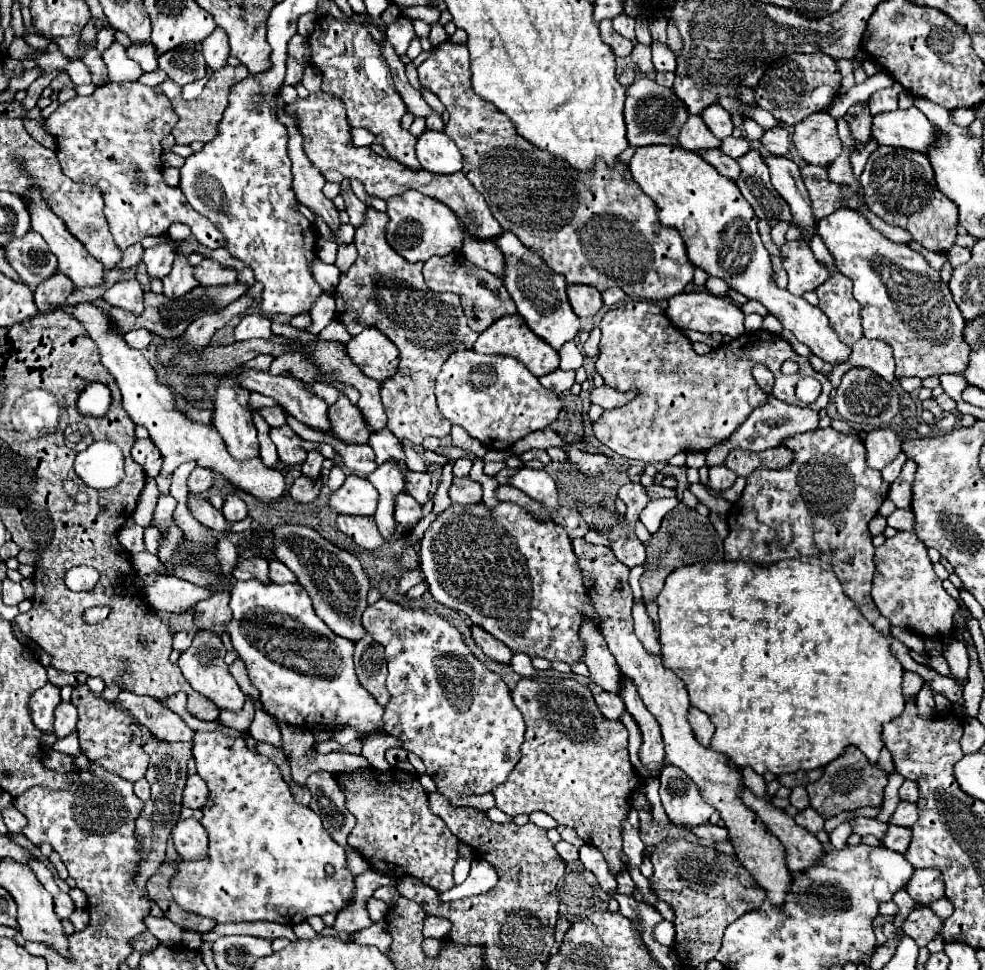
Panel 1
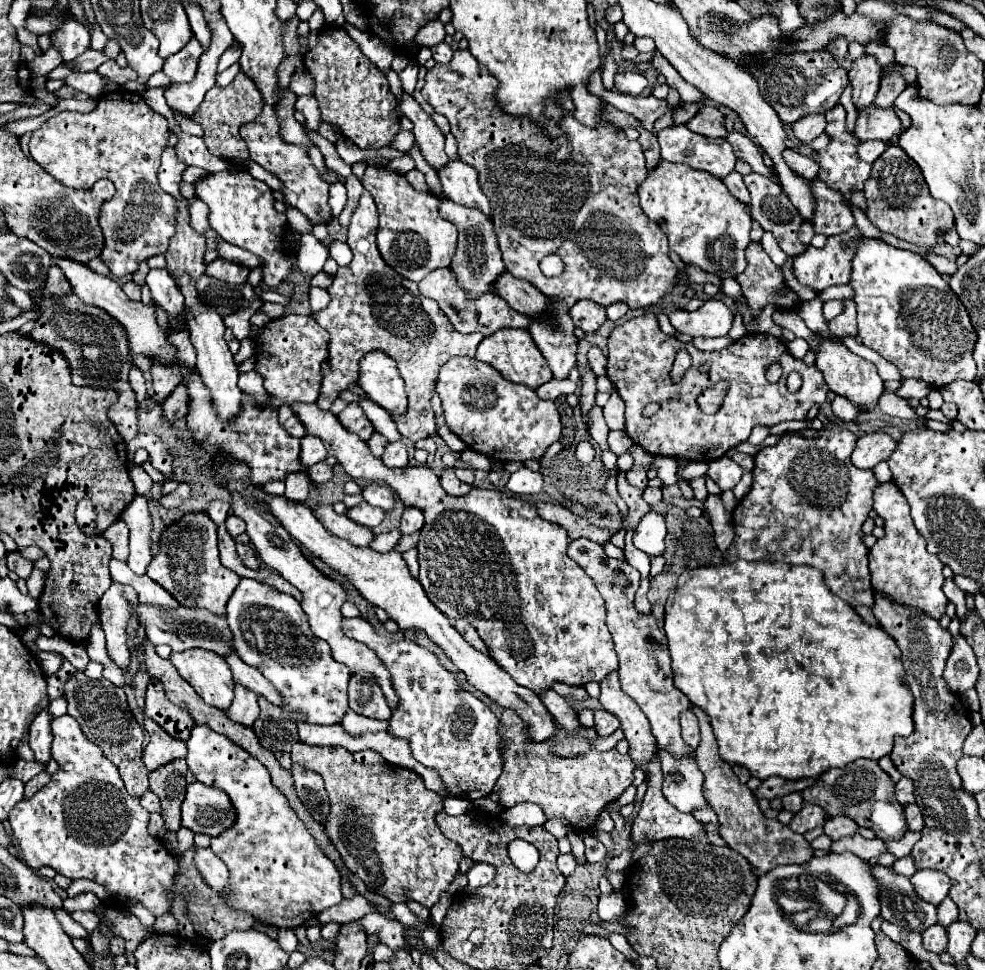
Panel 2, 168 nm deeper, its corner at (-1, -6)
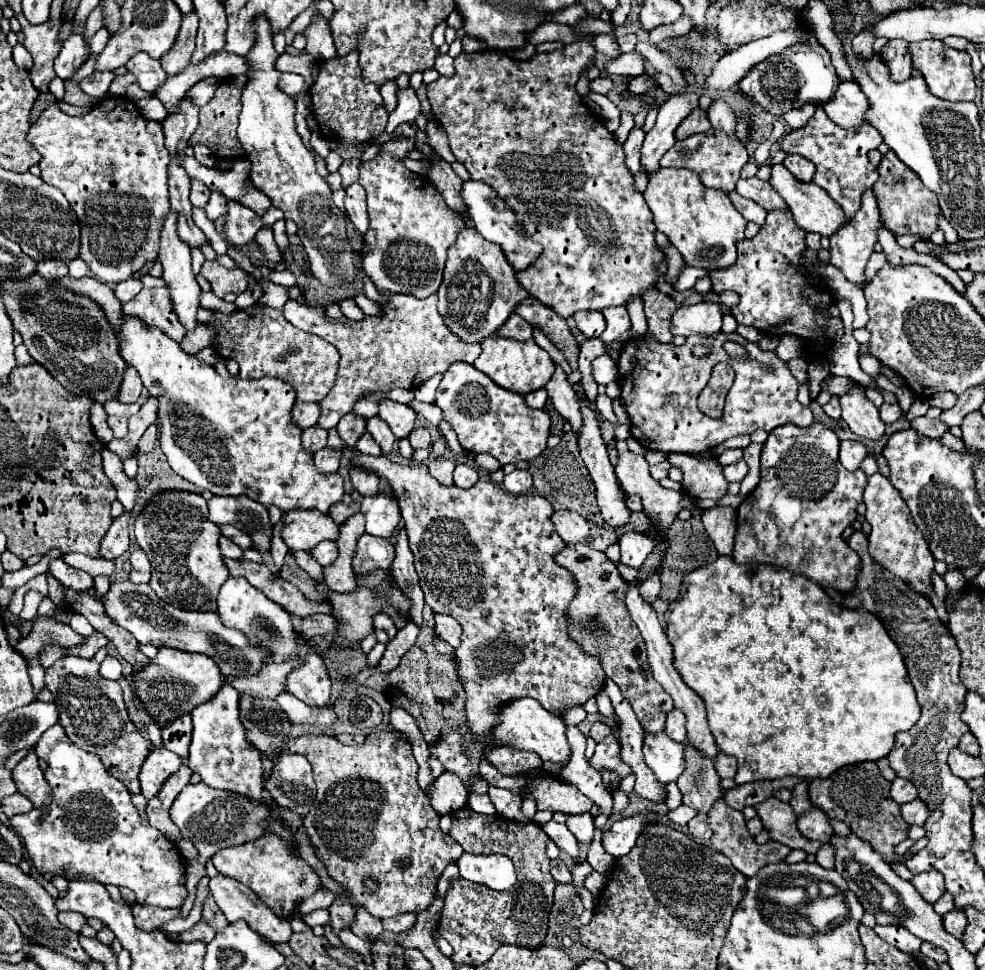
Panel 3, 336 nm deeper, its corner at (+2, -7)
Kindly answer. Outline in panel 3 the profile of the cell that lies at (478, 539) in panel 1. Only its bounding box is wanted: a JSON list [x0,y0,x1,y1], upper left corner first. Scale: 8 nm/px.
[352,451,604,747]

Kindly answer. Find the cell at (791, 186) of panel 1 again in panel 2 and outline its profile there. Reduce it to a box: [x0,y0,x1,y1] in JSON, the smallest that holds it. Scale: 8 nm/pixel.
[727,130,779,182]

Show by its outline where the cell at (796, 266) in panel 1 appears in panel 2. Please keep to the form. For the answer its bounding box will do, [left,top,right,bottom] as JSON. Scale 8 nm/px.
[793,226,861,292]

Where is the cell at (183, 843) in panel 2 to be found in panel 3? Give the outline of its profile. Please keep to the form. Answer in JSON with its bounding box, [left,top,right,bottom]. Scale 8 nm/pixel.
[132,905,178,931]

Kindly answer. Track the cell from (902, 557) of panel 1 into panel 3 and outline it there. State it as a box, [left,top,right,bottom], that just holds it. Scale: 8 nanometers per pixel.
[862,473,934,595]

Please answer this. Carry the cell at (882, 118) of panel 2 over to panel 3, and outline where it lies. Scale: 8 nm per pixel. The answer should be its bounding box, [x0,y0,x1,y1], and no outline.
[822,81,868,129]

